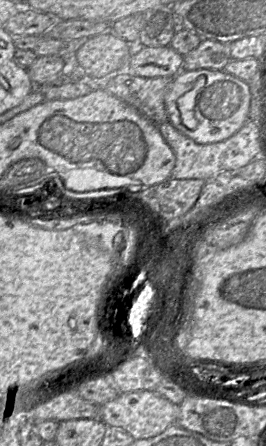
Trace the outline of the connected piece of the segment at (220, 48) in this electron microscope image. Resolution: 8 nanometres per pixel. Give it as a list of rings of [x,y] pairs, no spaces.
[[[202,39],[197,48],[183,56],[182,70],[223,70],[230,60],[229,44]]]

